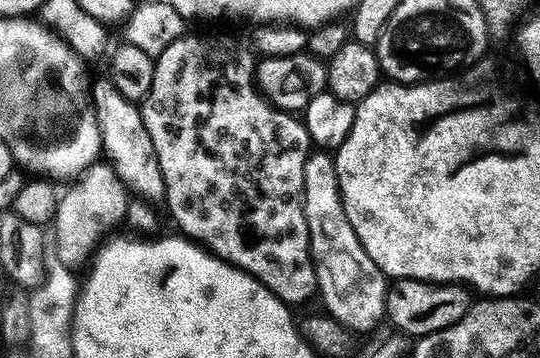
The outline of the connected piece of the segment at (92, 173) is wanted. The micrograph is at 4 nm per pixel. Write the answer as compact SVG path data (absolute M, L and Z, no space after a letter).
M97 162L85 170L73 188L63 189L56 201L56 248L54 255L62 263L77 266L89 259L101 242L113 231L115 224L123 225L130 199L130 189L107 162Z

